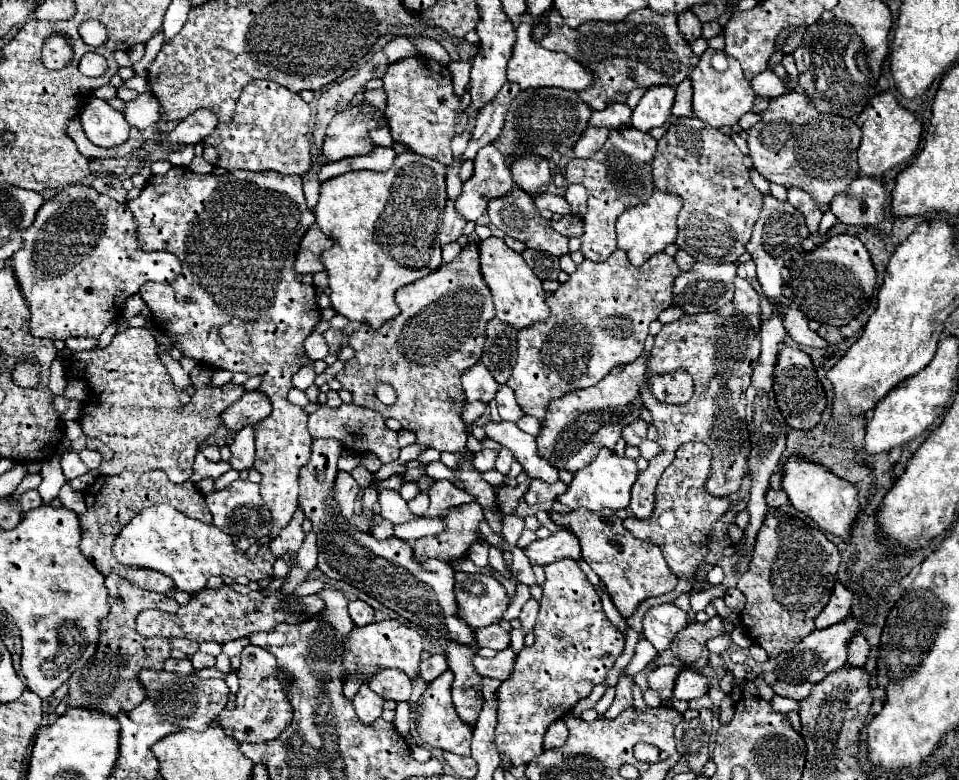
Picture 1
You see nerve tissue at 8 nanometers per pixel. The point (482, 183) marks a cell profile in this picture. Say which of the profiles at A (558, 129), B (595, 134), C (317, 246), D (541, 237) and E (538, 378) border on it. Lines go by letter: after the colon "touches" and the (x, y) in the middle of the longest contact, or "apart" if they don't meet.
A: touches (500, 151)
B: apart
C: apart
D: touches (497, 197)
E: apart

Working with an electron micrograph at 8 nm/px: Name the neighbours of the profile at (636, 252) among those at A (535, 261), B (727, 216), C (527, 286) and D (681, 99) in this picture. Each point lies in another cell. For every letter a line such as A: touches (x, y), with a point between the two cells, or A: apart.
A: apart
B: touches (678, 212)
C: apart
D: apart

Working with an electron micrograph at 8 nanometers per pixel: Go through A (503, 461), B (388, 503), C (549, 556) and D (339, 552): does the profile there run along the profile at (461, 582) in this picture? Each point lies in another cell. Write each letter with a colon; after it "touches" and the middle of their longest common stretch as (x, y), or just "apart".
A: apart
B: apart
C: apart
D: touches (454, 605)

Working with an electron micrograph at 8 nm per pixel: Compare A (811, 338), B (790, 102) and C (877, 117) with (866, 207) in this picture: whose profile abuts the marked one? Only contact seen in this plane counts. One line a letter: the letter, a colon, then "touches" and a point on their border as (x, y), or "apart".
A: apart
B: touches (842, 191)
C: touches (869, 176)

